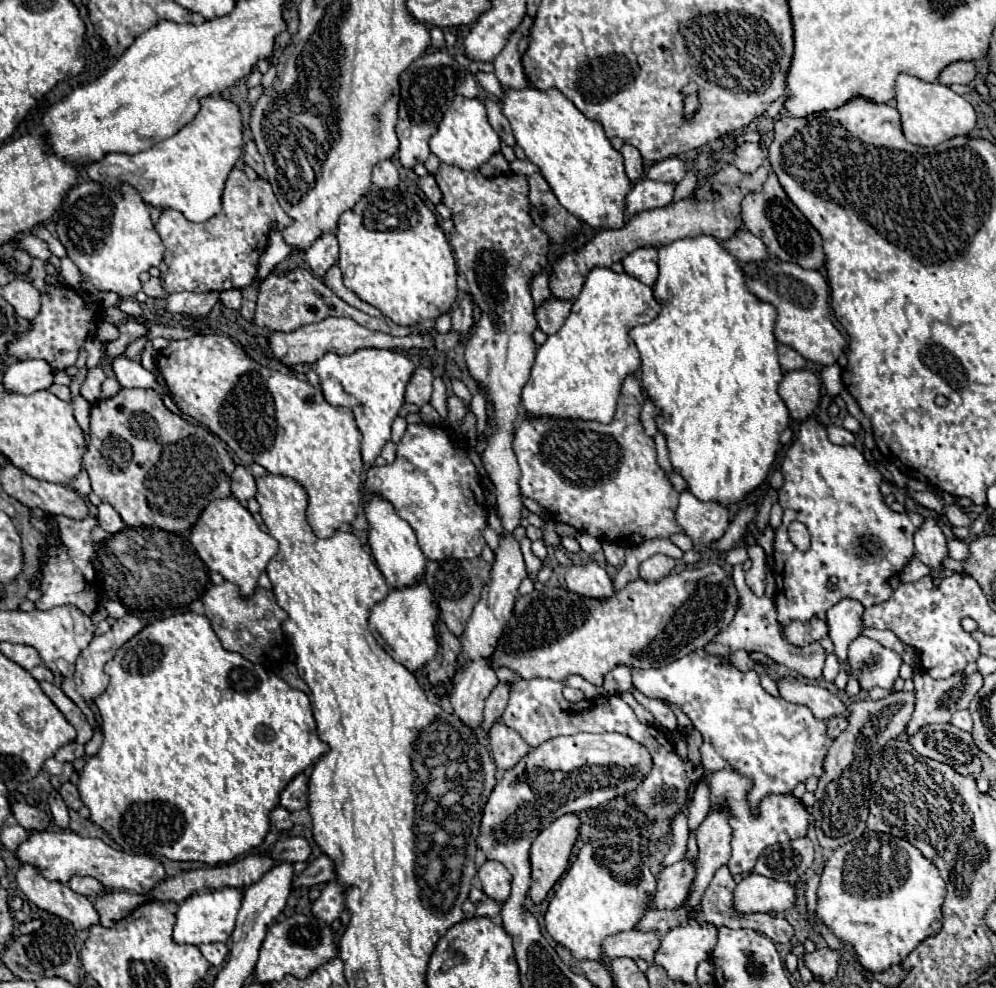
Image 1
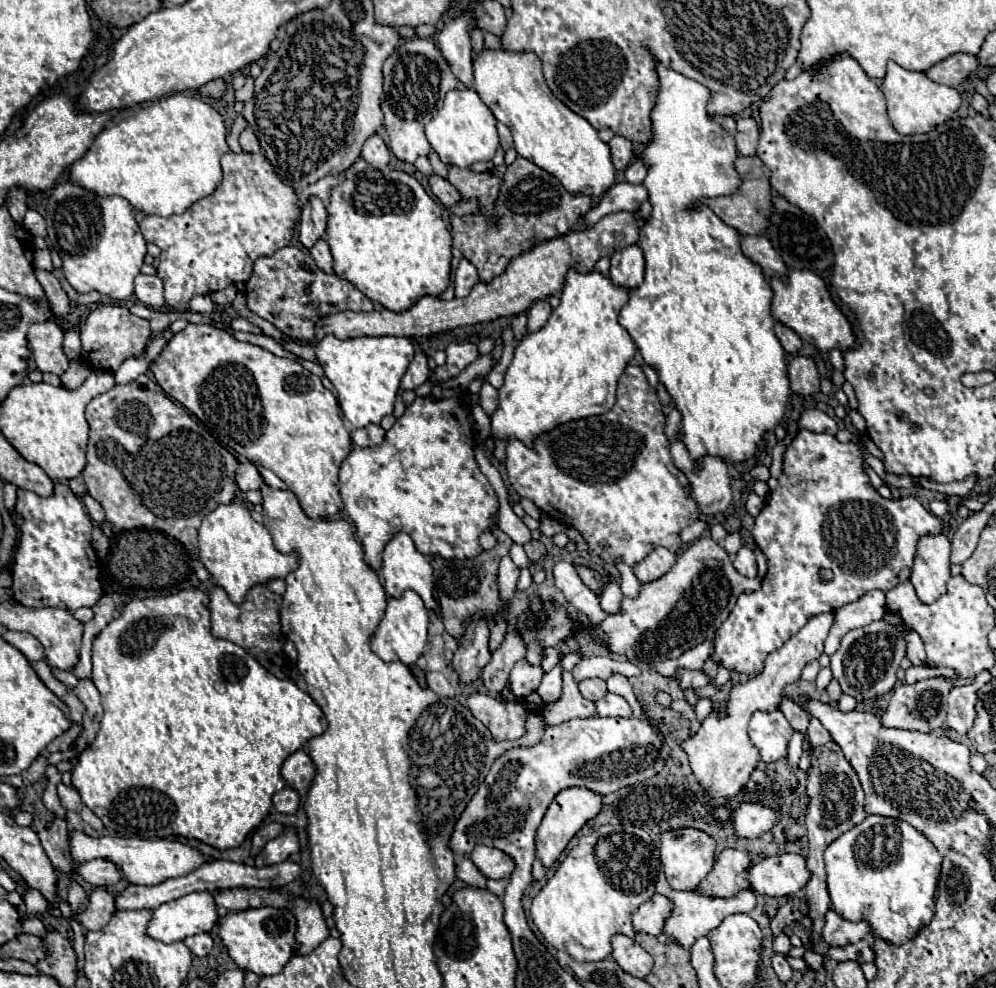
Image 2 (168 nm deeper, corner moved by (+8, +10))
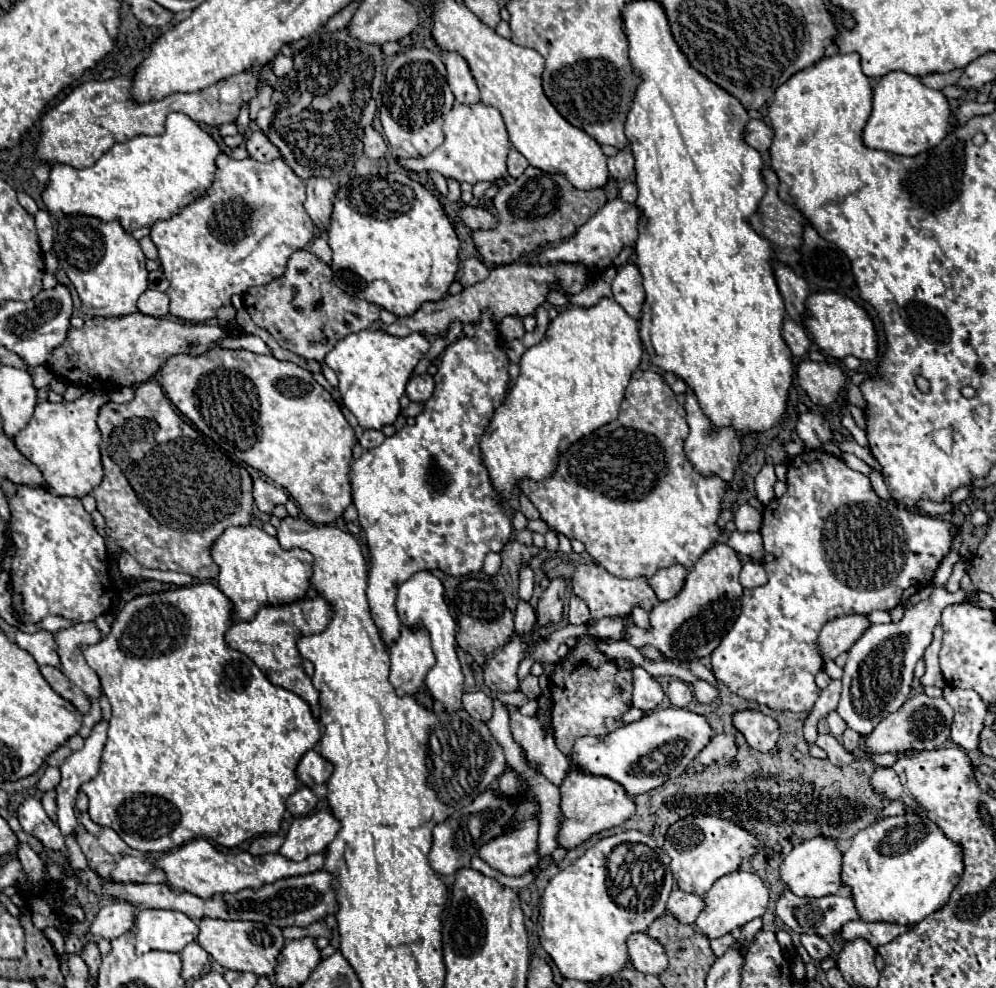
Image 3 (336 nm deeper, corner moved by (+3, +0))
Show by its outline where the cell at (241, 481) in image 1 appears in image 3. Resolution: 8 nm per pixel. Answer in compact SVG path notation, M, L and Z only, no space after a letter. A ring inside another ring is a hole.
M261 477L253 481L253 497L255 497L255 505L261 513L271 513L275 505L285 505L289 499L287 491L283 487L267 483Z

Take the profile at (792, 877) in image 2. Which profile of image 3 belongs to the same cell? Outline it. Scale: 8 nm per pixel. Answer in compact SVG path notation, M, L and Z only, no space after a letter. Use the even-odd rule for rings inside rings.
M833 837L807 839L785 857L781 865L781 881L799 897L825 897L837 893L843 885L841 863L843 863L843 853Z

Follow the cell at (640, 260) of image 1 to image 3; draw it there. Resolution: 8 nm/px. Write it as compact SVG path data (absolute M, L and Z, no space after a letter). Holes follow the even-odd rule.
M627 263L617 269L617 277L613 281L613 299L625 309L625 313L633 319L641 319L645 291L641 285L641 273L637 265Z

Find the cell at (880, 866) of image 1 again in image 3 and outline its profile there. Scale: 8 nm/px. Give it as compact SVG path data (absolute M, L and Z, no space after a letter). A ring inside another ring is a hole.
M907 813L903 817L883 817L859 831L843 855L843 883L853 889L853 901L863 921L887 921L899 925L917 925L927 915L941 909L963 873L963 847L947 839L937 823L927 815Z

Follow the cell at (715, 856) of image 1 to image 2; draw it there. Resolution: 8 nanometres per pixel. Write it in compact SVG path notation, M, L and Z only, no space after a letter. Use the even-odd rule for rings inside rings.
M822 613L822 615L816 615L812 617L794 637L790 637L780 649L776 649L774 653L768 655L766 663L764 663L764 671L760 675L756 675L754 679L748 679L746 683L738 683L734 685L732 693L730 693L730 701L728 701L728 715L726 717L720 717L718 713L710 713L706 717L706 721L700 725L698 733L690 739L686 739L682 743L684 751L688 753L688 759L690 759L690 767L692 767L692 773L698 777L698 783L706 789L706 805L710 805L710 809L714 809L714 819L718 821L718 825L724 825L724 823L730 823L732 821L732 809L730 809L730 801L736 797L736 793L742 789L742 785L748 781L752 769L758 765L760 761L760 755L758 755L758 749L750 743L750 737L748 737L748 721L750 721L750 715L760 709L760 711L774 711L778 709L778 703L780 703L780 697L782 697L782 689L788 685L788 683L794 683L800 679L800 673L804 669L804 665L812 659L818 659L824 651L822 643L830 631L830 625L832 625L832 613Z

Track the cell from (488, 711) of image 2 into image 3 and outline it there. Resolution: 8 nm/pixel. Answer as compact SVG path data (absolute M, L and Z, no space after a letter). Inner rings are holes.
M483 691L475 693L463 693L463 709L479 721L489 721L493 715L493 699L487 697Z

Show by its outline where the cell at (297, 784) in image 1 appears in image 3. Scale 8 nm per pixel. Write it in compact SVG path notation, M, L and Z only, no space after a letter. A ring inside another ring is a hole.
M307 751L301 759L301 763L297 765L297 777L303 785L311 787L315 791L317 797L325 797L327 795L327 789L325 789L325 783L329 781L333 773L333 765L323 759L317 751Z

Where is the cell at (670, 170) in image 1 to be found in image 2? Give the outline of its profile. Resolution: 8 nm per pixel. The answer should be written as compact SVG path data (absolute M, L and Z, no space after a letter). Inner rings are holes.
M640 159L636 163L632 163L628 169L626 169L626 181L628 183L642 183L644 177L648 173L648 165Z

